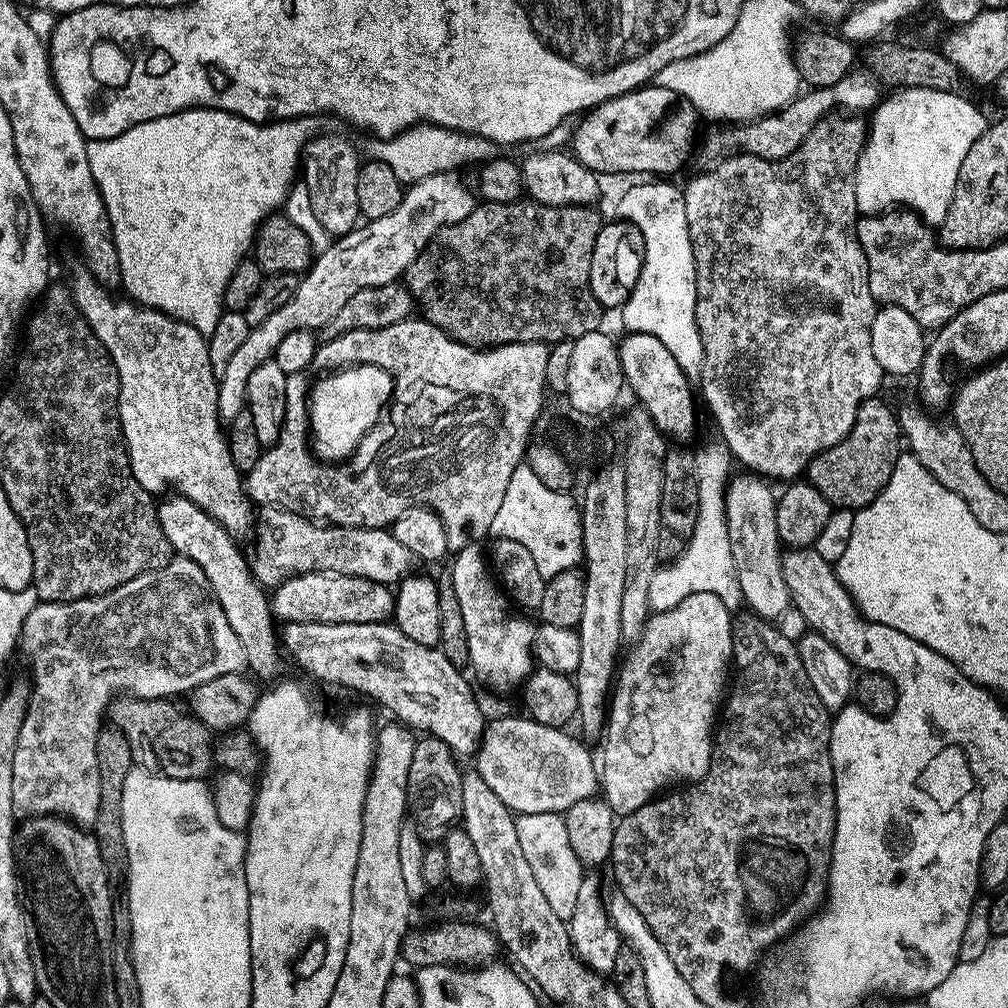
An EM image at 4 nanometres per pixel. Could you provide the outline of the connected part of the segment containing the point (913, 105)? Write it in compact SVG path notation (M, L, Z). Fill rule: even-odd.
M901 88L881 99L871 113L870 127L866 132L864 148L856 163L857 213L874 216L899 206L923 218L929 226L939 226L950 210L954 190L958 182L958 170L962 170L962 158L982 138L990 123L959 91L947 92L933 88Z

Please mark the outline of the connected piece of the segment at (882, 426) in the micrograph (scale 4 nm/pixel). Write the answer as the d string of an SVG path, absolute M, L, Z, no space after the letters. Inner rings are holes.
M880 398L862 402L854 426L830 450L820 452L808 463L806 480L836 508L865 508L890 482L894 462L902 451L902 433L897 413Z

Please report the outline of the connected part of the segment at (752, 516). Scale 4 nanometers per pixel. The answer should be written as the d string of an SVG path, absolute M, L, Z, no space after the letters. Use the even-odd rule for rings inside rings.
M759 474L733 475L724 491L725 522L729 528L730 549L734 556L734 570L737 571L738 586L741 587L743 603L753 608L755 615L765 622L776 622L776 619L790 608L788 587L782 574L782 545L776 529L777 493L772 493L773 485Z

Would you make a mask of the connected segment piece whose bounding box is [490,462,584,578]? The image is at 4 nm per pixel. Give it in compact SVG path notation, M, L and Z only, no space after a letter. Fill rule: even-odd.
M521 462L514 474L510 474L510 486L506 486L502 507L490 525L490 533L496 538L522 542L534 557L538 574L545 578L562 574L562 570L576 568L584 554L581 509L572 498L569 493L550 490L536 477L534 470L530 470L527 462Z

